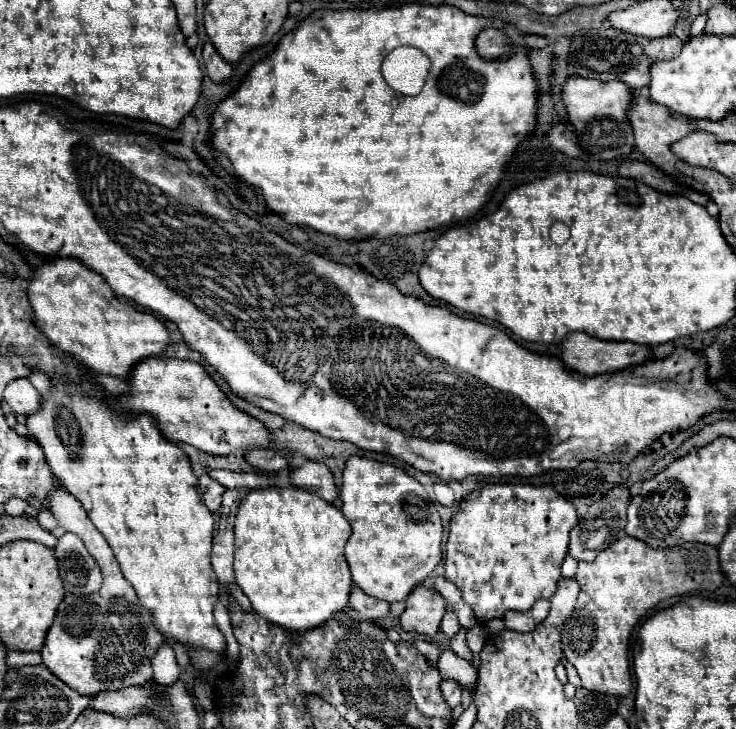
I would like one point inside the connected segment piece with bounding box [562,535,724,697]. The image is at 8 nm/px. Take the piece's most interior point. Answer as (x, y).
(624, 581)

